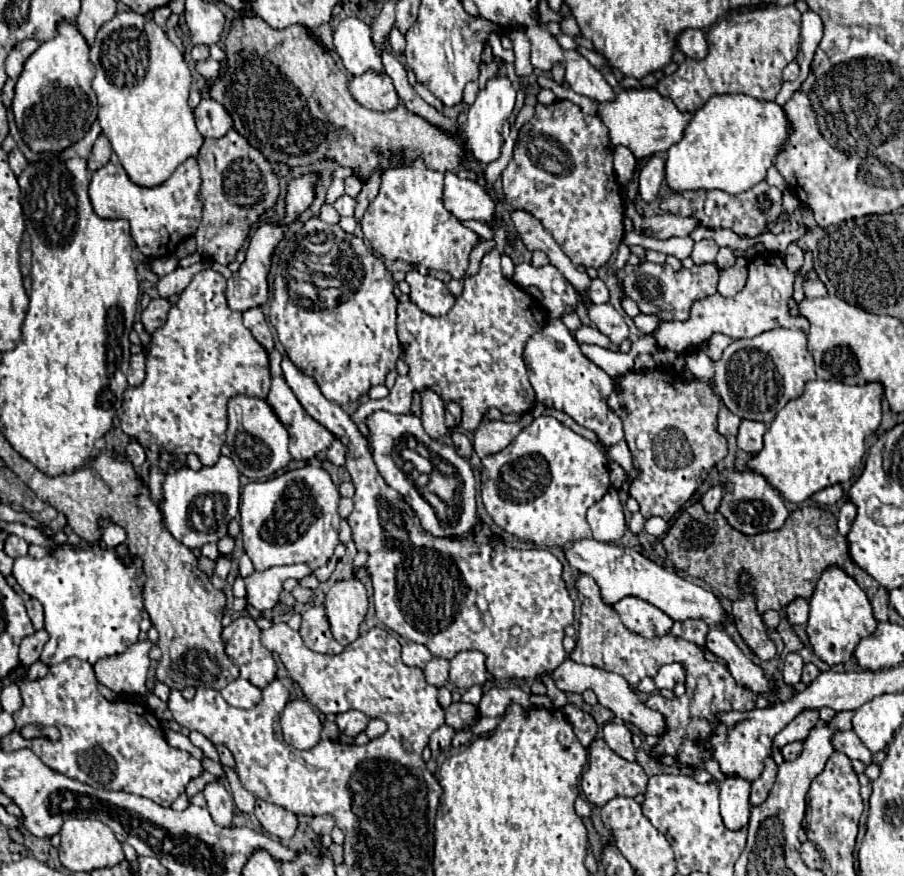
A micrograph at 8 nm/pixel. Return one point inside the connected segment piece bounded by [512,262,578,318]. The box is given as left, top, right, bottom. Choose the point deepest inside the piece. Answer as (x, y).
(557, 296)

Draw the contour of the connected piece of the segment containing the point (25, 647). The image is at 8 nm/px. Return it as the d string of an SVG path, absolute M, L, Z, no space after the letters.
M36 630L34 634L22 638L22 644L20 644L20 662L22 666L30 666L38 660L44 644L48 640L48 632L46 630Z

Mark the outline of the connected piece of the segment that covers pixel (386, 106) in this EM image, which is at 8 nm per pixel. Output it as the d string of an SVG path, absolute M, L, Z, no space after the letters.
M368 70L362 76L356 76L350 80L350 92L352 96L370 110L394 110L400 102L394 82L386 72L374 72Z

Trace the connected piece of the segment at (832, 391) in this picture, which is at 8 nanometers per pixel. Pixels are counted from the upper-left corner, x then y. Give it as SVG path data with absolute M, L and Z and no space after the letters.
M812 380L800 398L790 400L772 420L770 428L764 432L764 446L758 454L752 454L746 468L762 474L772 488L776 488L790 502L804 502L818 490L854 480L860 472L862 456L866 452L866 436L874 434L882 418L882 386L872 382L864 386L846 386L836 380Z

